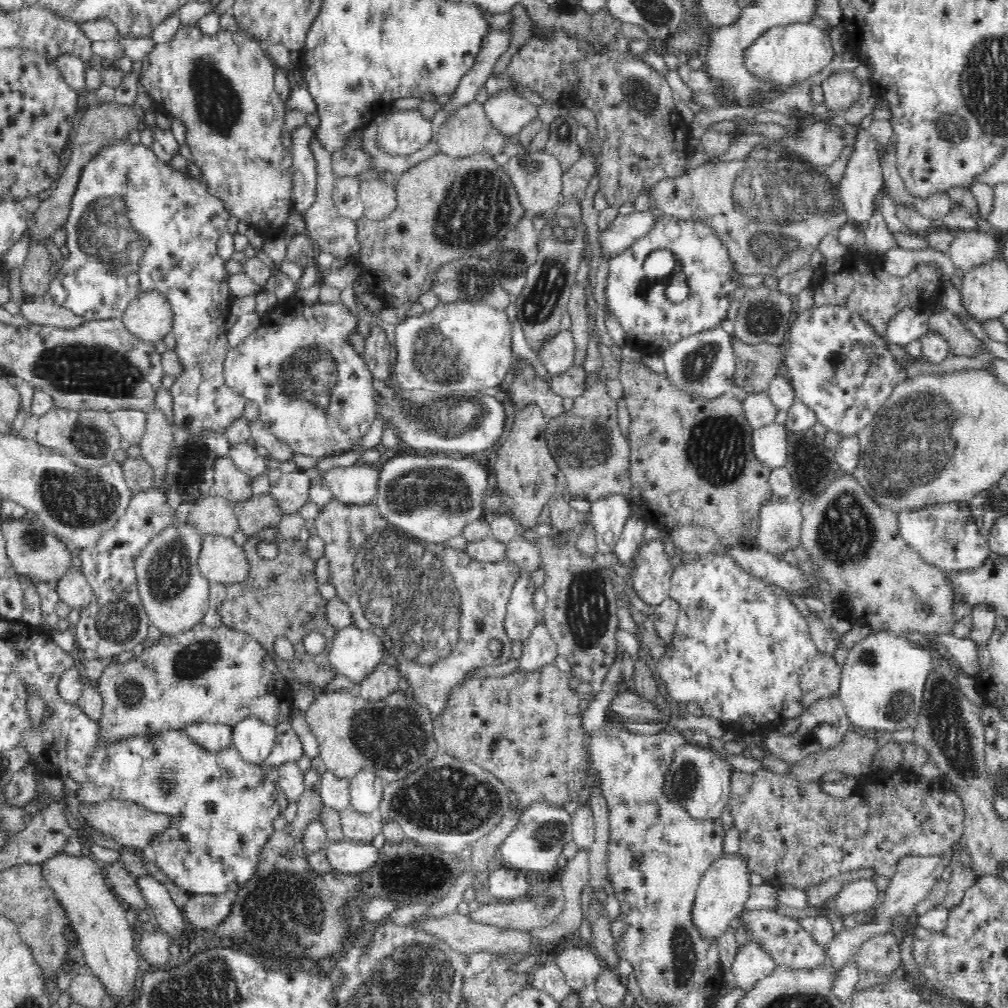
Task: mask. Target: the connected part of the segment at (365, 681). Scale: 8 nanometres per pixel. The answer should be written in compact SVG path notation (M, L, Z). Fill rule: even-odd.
M383 660L360 680L357 690L364 697L378 700L398 688L398 679L398 668Z

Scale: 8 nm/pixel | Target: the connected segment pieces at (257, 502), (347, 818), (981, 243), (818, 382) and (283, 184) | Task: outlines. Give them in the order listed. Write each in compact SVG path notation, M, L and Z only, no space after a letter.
M265 493L242 502L241 510L236 516L239 530L250 537L267 527L277 527L282 513L278 505Z
M352 804L339 812L343 836L356 840L372 840L380 834L380 820L377 814L361 813Z
M976 229L953 233L948 254L955 268L968 271L976 265L990 261L998 251L999 236L991 236Z
M814 305L801 311L780 347L784 348L788 380L795 390L796 398L813 408L817 420L840 436L858 436L874 420L876 412L886 404L888 397L892 396L896 385L907 377L906 369L896 360L884 335L880 335L871 324L846 307Z
M182 26L178 31L176 38L165 44L158 44L146 58L143 59L143 65L139 74L139 80L147 89L147 92L154 99L155 105L164 106L166 113L172 117L177 117L184 122L187 128L187 145L190 148L190 154L195 164L201 170L201 180L207 186L208 192L219 198L229 217L240 222L248 222L260 230L276 230L279 226L285 226L286 220L294 212L293 206L293 156L290 150L284 146L282 140L282 130L286 128L287 102L282 100L278 92L274 89L274 62L271 61L264 50L260 47L260 42L250 34L237 32L224 32L219 30L214 36L202 34L196 26Z

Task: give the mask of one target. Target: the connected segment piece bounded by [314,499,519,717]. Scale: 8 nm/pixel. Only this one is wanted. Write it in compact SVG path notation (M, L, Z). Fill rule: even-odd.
M332 499L319 509L314 522L318 536L325 541L324 555L329 559L329 576L338 587L338 595L348 602L356 624L372 629L381 636L387 652L398 660L398 668L403 672L408 683L418 692L419 700L431 709L432 717L440 712L448 688L460 683L469 671L482 666L498 666L510 659L512 643L504 634L502 620L509 602L513 582L516 580L519 564L504 557L494 562L478 562L464 554L461 549L446 547L443 542L422 542L420 539L405 536L381 516L377 503L356 504L342 503ZM446 576L452 576L456 590L460 590L460 628L458 642L452 652L434 664L428 672L428 648L438 648L438 632L432 636L430 628L446 628ZM492 641L498 641L500 650L494 656L491 653Z

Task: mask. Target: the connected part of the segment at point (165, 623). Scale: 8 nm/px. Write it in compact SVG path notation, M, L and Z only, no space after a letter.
M168 526L135 560L137 588L149 624L162 633L180 633L202 621L209 607L209 582L200 575L196 558L201 536L192 528Z

